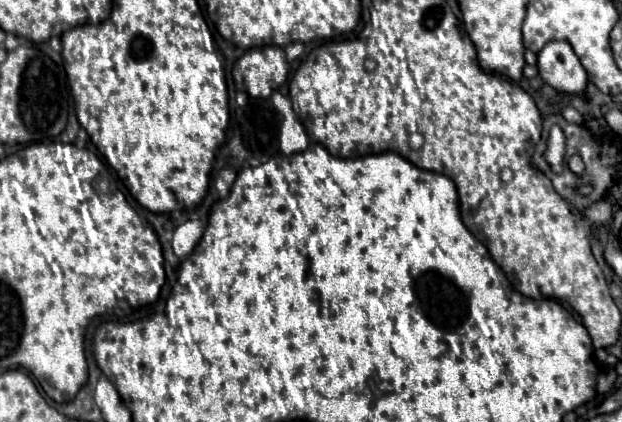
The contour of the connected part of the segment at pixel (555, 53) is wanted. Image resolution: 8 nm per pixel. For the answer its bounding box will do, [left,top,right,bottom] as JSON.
[537,40,587,94]

